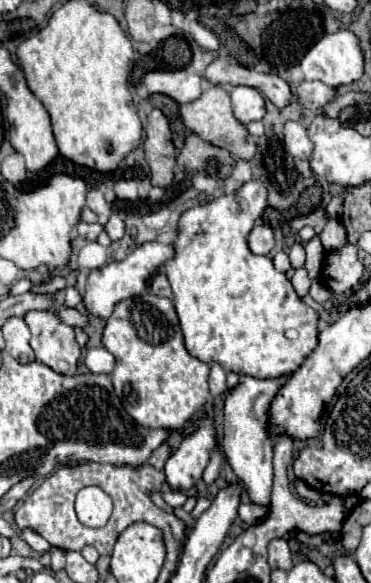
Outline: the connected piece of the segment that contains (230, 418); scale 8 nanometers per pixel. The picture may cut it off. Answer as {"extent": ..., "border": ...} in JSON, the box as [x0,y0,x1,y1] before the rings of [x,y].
{"extent":[222,375,288,505],"border":[[[240,375],[240,381],[234,389],[228,391],[224,403],[224,437],[222,447],[228,463],[232,465],[236,477],[244,483],[246,493],[252,503],[268,505],[272,491],[272,435],[268,407],[276,397],[276,391],[288,381],[286,375],[276,379],[258,379],[250,375]]]}

